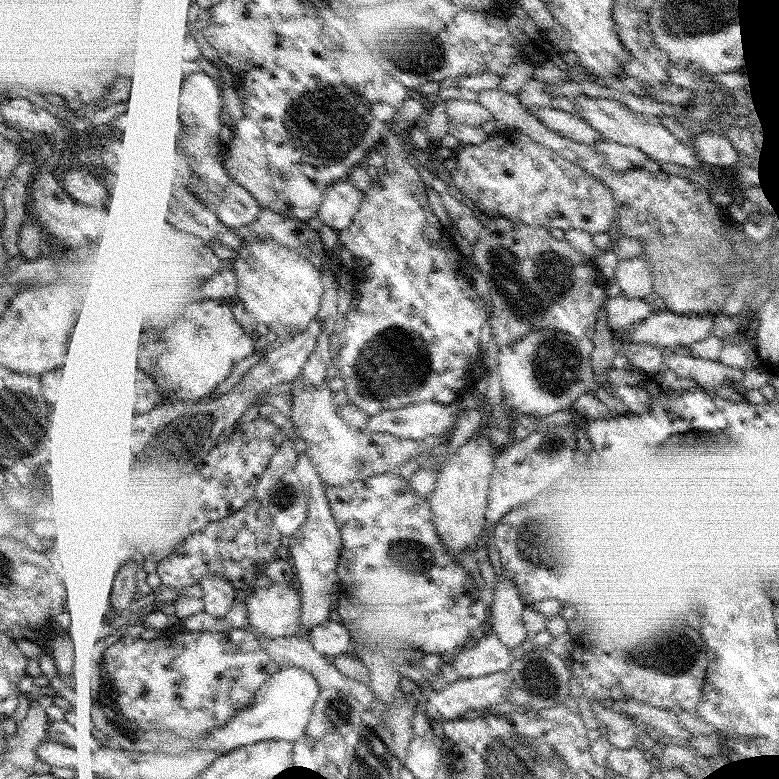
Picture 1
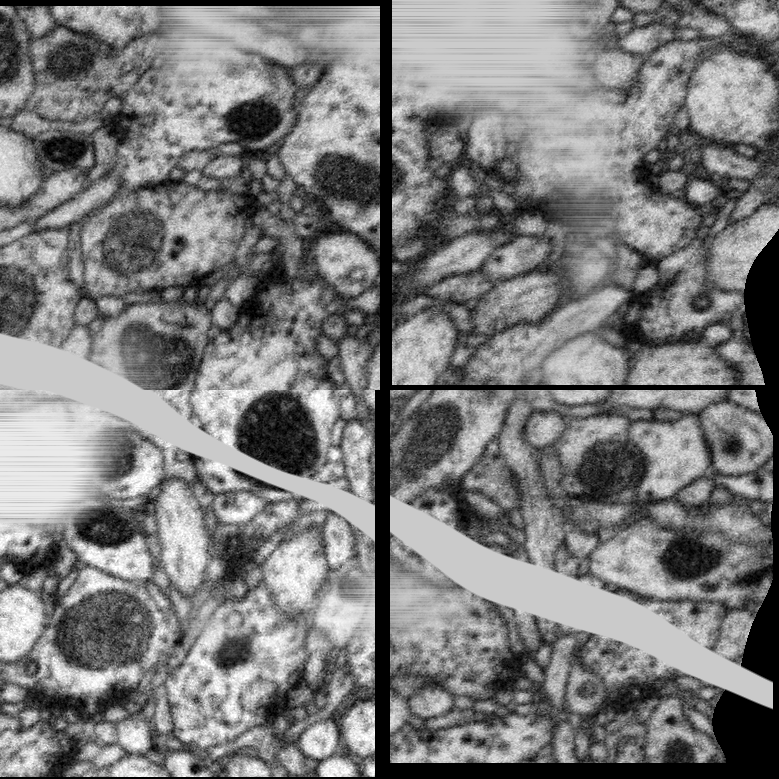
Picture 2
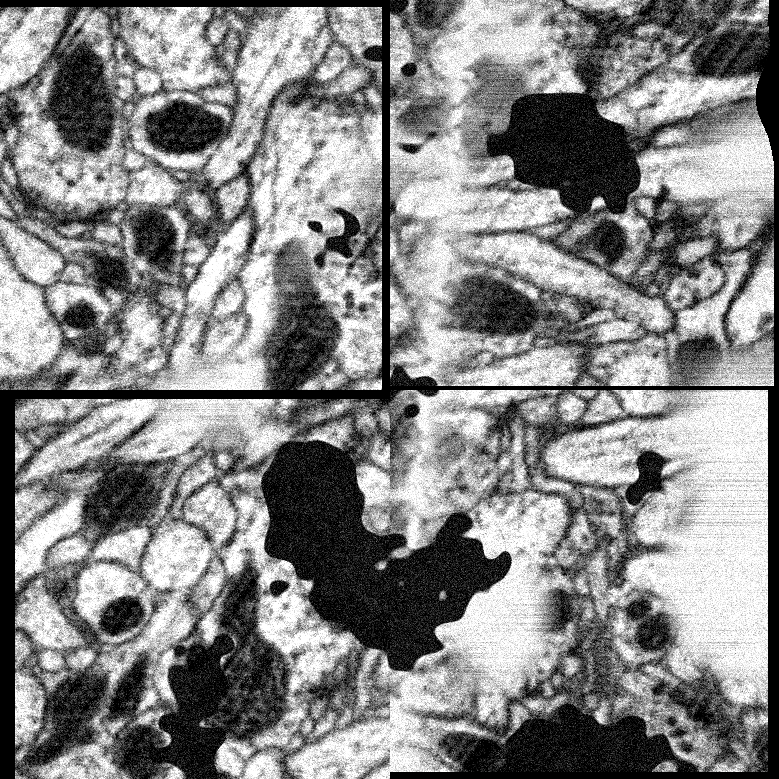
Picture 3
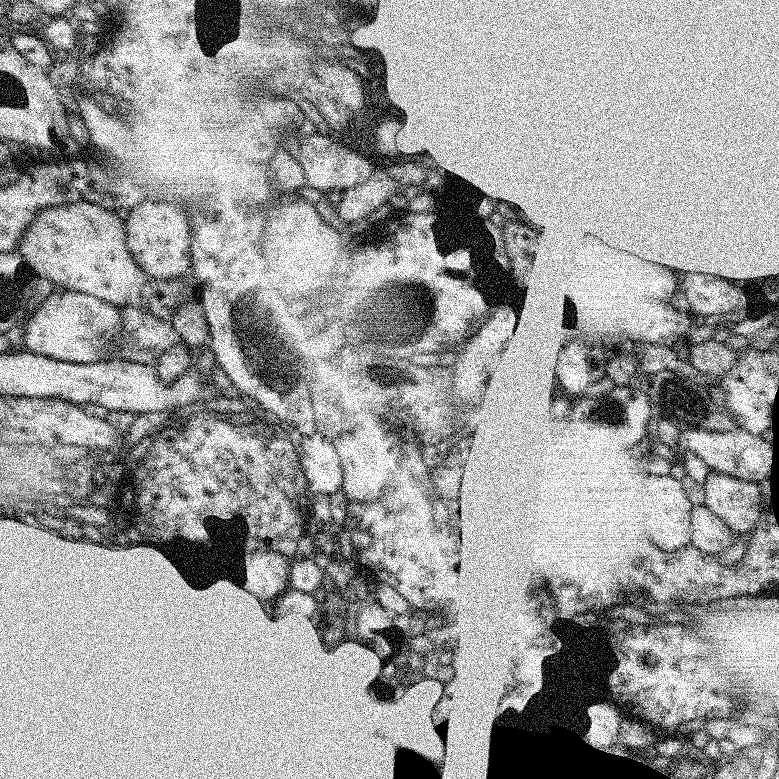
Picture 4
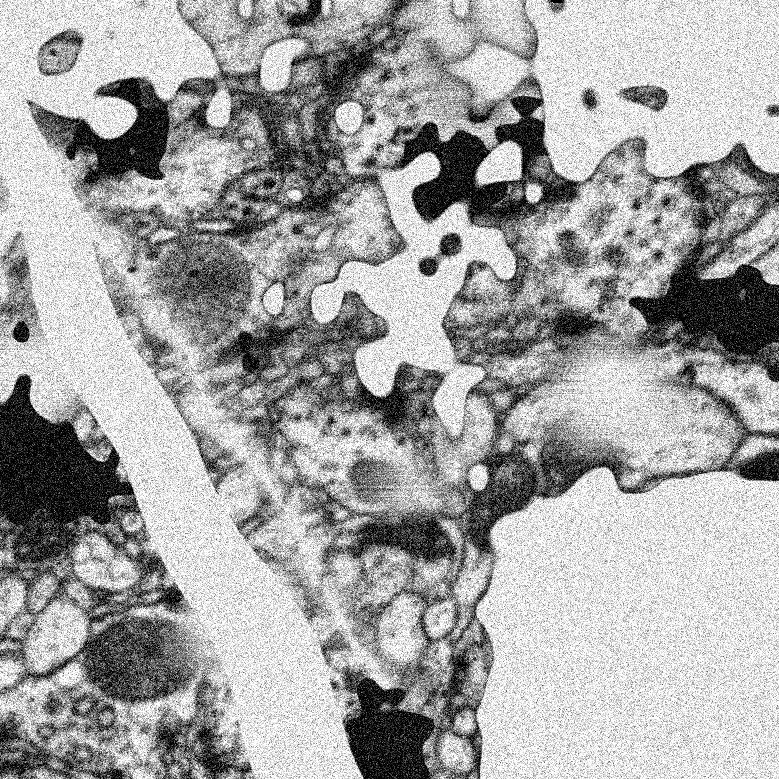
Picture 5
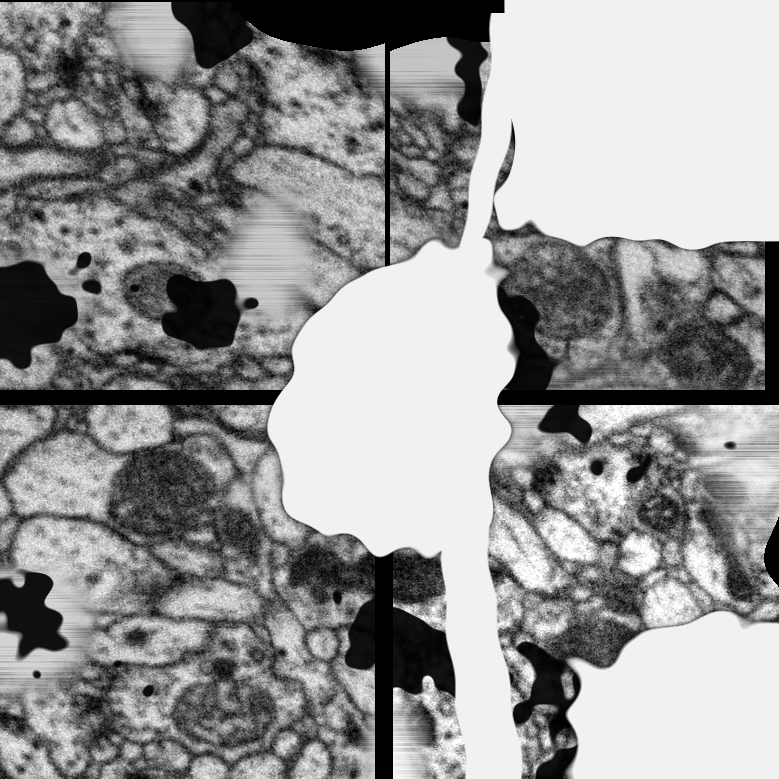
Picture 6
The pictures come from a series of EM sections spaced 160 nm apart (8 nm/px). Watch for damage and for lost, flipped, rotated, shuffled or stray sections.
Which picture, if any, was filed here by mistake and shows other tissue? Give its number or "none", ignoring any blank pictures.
3

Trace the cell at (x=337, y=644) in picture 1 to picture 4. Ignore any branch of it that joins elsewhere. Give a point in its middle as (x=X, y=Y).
(x=306, y=575)

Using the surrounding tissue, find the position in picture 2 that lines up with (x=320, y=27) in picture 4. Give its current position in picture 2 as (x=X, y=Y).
(x=439, y=161)

